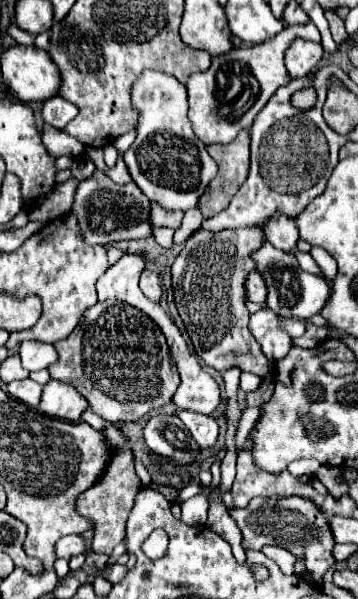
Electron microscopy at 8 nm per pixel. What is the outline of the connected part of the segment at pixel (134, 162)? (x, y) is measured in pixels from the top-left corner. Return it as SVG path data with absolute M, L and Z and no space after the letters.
M146 69L132 87L132 107L140 113L136 125L136 139L122 159L130 171L130 177L140 191L162 205L164 209L188 211L196 207L200 193L208 187L216 175L216 163L208 155L206 145L198 143L192 123L188 119L188 101L184 83L162 71Z

